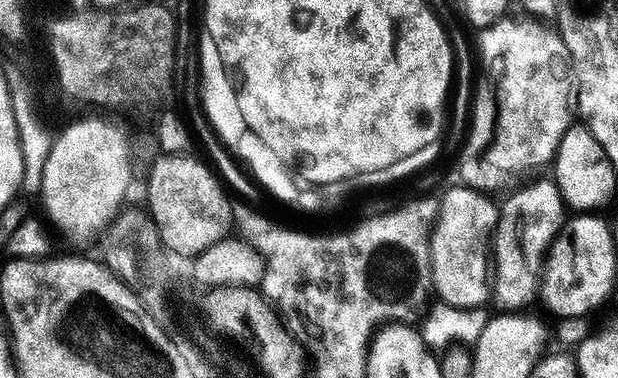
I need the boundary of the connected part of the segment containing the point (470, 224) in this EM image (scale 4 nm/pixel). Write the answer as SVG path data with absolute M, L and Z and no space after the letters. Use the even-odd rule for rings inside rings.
M455 184L440 198L440 215L432 230L432 289L443 305L475 310L490 298L490 243L498 206L489 195Z

